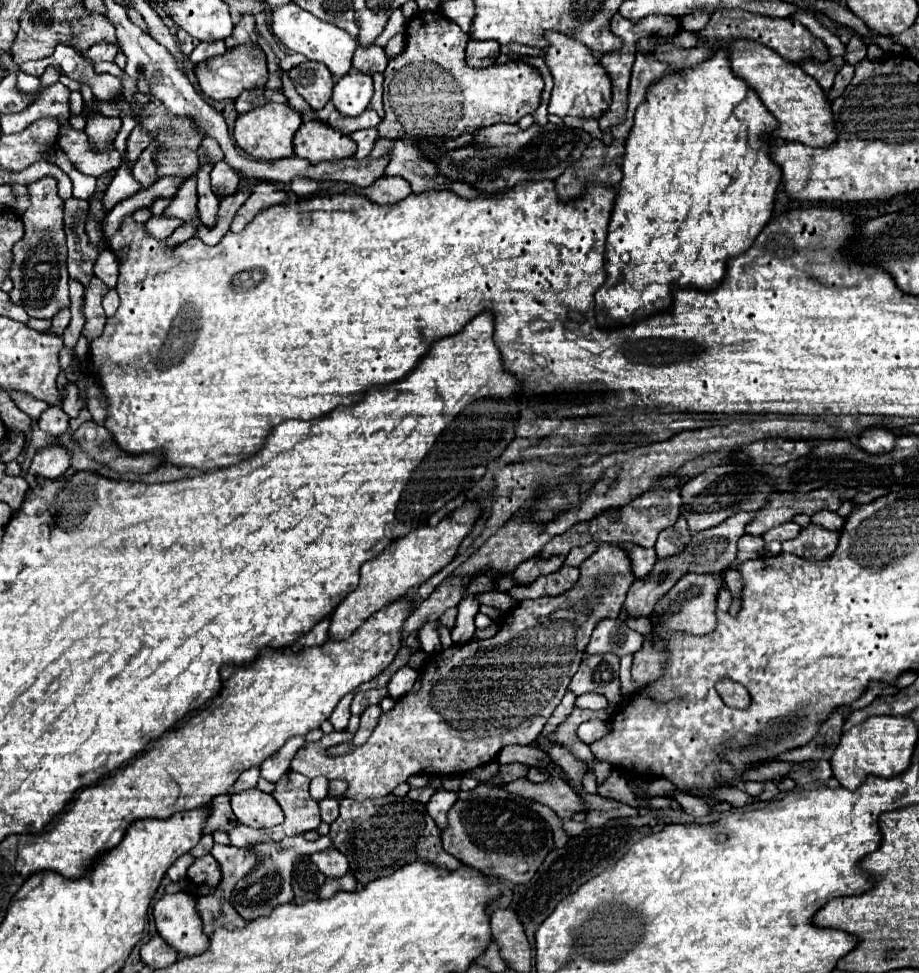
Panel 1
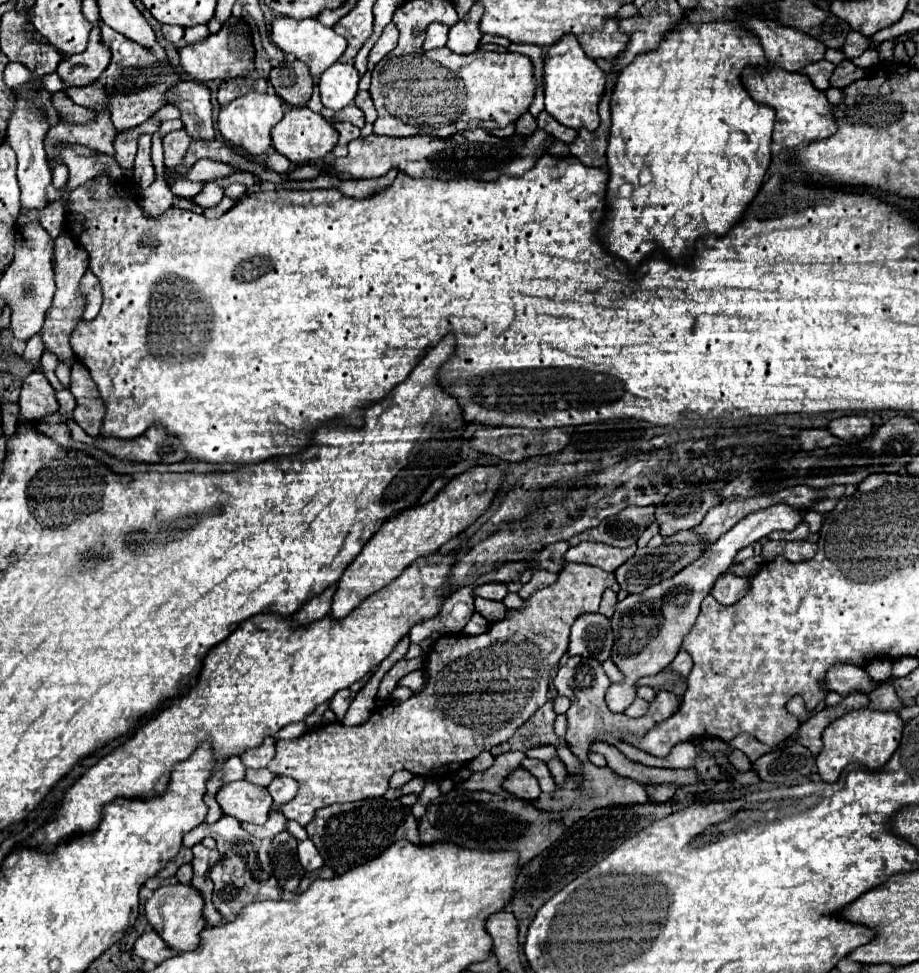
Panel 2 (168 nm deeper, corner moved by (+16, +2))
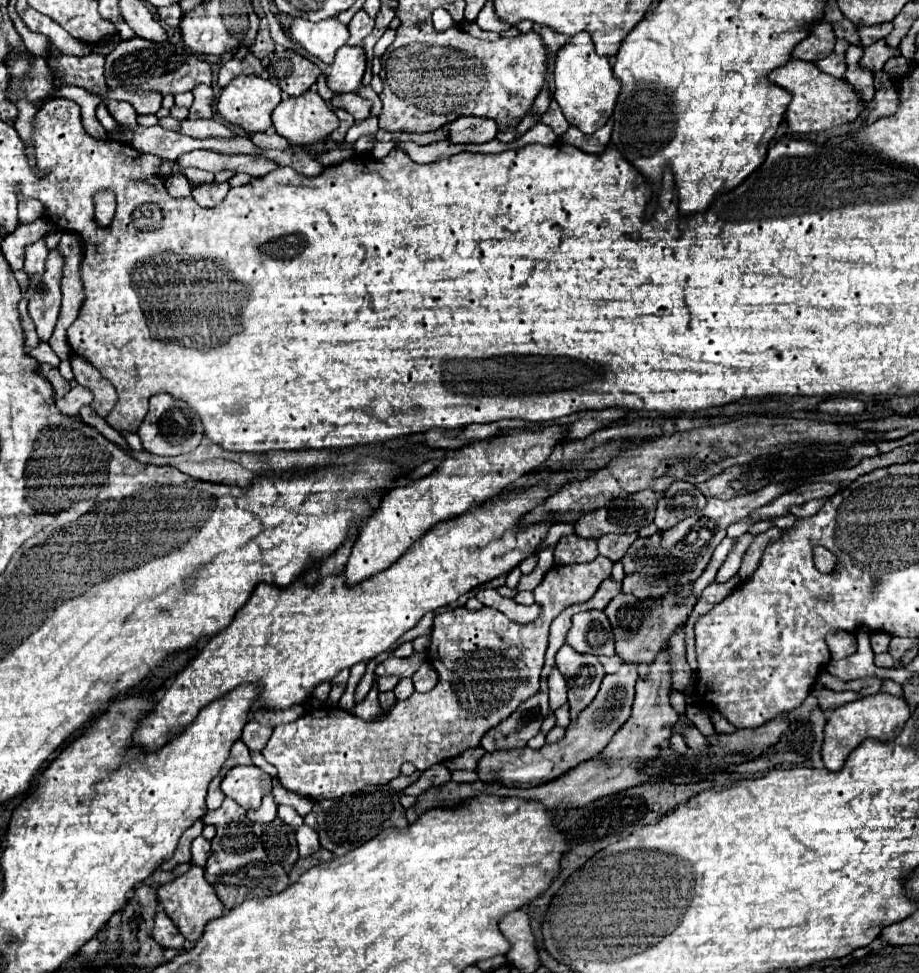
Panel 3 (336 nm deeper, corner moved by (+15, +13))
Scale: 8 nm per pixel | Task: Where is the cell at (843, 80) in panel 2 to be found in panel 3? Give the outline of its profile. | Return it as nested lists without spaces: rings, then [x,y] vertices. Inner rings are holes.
[[[881,39],[881,41],[877,41],[877,43],[873,43],[873,45],[869,45],[869,47],[865,49],[865,55],[863,55],[863,59],[861,59],[861,65],[863,65],[865,69],[871,69],[871,71],[881,71],[887,59],[899,57],[899,55],[901,55],[899,47],[897,47],[897,49],[895,49],[895,47],[889,47],[887,41]]]

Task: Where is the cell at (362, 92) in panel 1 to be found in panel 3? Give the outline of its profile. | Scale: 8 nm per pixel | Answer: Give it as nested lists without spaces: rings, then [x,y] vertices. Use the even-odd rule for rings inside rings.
[[[343,45],[335,61],[331,65],[331,73],[327,77],[327,85],[333,93],[347,93],[355,91],[361,85],[365,73],[365,51],[361,45]]]

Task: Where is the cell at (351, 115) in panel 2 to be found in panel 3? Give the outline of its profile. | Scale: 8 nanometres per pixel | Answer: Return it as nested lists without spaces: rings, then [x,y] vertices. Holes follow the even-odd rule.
[[[351,91],[351,93],[337,93],[333,99],[331,99],[331,105],[335,107],[335,109],[345,109],[345,111],[349,111],[353,117],[355,117],[355,121],[359,123],[359,121],[365,121],[371,113],[371,101],[369,99],[363,99],[357,91]]]

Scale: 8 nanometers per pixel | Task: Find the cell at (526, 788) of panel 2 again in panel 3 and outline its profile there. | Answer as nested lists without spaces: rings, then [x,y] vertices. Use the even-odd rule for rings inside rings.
[[[621,665],[621,669],[613,675],[605,675],[601,681],[601,689],[597,697],[573,719],[567,729],[565,737],[557,743],[547,743],[541,749],[513,749],[513,751],[493,751],[485,753],[481,761],[477,763],[477,775],[481,781],[487,783],[496,779],[497,783],[506,786],[537,786],[567,773],[569,769],[577,767],[579,763],[593,759],[597,753],[601,753],[613,735],[623,727],[623,723],[631,715],[631,705],[633,705],[633,685],[637,681],[637,665]],[[537,772],[537,773],[536,773]],[[498,773],[498,774],[497,774]],[[537,774],[537,775],[536,775]],[[498,778],[498,779],[497,779]],[[504,779],[504,781],[503,781]]]

